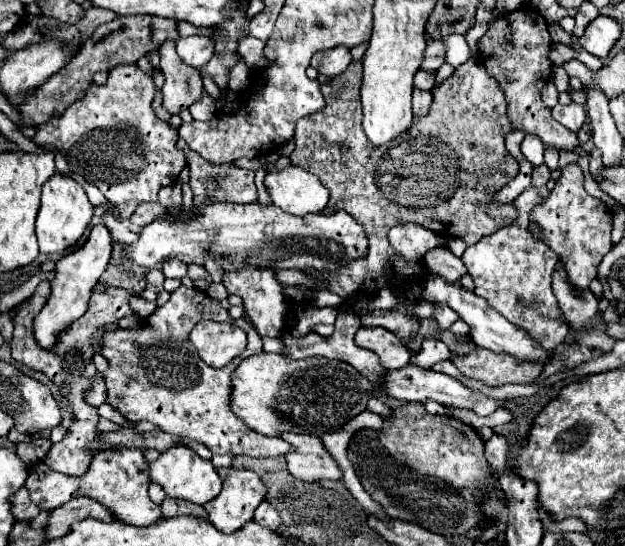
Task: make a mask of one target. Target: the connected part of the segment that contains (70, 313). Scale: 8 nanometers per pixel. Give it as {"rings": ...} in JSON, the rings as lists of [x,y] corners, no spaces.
{"rings":[[[94,225],[86,243],[78,251],[68,253],[66,257],[56,261],[56,279],[52,281],[52,293],[50,293],[44,309],[34,319],[34,335],[36,335],[36,341],[44,349],[52,349],[58,333],[62,329],[66,329],[74,319],[84,315],[84,311],[88,309],[90,291],[98,283],[100,275],[106,271],[106,265],[110,261],[110,253],[112,253],[112,235],[110,235],[108,227]]]}

